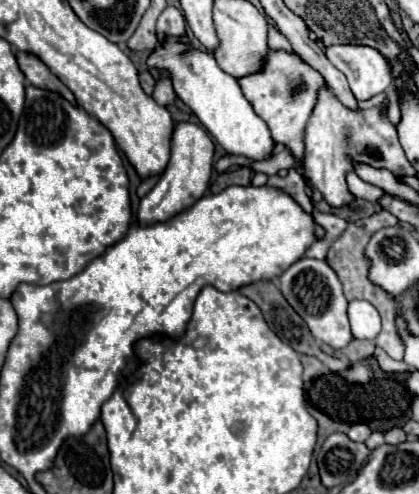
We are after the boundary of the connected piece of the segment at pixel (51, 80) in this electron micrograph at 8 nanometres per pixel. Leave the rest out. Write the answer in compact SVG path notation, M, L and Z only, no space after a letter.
M16 52L16 60L18 60L20 70L28 78L28 82L36 84L38 88L48 88L48 90L60 92L64 98L68 98L68 100L72 100L72 104L76 104L72 92L50 72L50 68L38 56L34 56L30 52Z

